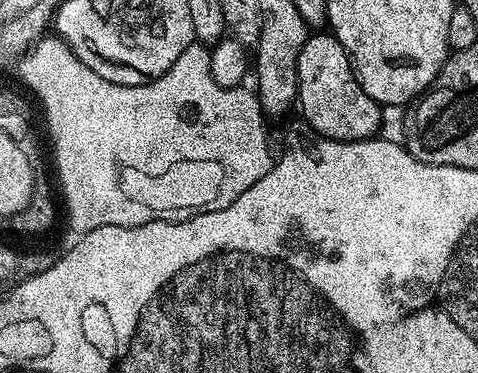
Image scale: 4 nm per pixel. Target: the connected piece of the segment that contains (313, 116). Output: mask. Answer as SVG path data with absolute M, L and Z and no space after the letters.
M311 33L304 48L300 48L298 61L298 100L301 117L317 132L337 142L362 142L375 137L380 124L382 107L358 83L350 53L333 33Z

